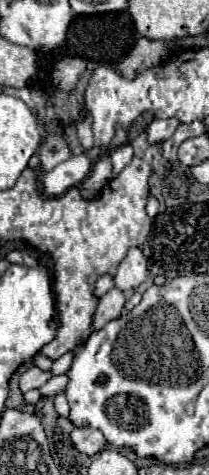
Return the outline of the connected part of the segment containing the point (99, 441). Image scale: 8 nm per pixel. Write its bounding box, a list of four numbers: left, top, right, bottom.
[70,428,106,456]

